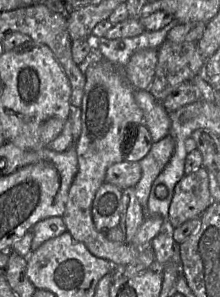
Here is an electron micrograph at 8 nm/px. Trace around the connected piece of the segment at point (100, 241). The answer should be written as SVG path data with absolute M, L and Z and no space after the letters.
M93 48L87 56L84 62L83 73L85 76L85 87L80 107L81 133L76 143L78 171L70 186L62 219L72 238L77 242L83 243L92 255L105 259L114 266L126 266L138 257L141 248L131 243L114 243L109 241L105 235L96 230L92 220L91 208L96 192L105 183L108 167L125 161L123 158L124 139L127 135L135 135L137 124L143 123L143 112L135 101L133 95L134 89L125 79L123 70L106 60L97 48Z

